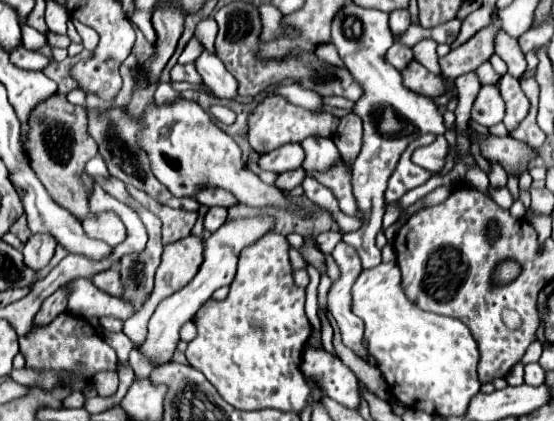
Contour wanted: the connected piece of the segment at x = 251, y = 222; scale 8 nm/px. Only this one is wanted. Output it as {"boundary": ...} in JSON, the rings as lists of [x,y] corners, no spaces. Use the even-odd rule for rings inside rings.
{"boundary":[[[255,216],[255,218],[241,218],[241,220],[235,220],[235,222],[227,222],[215,234],[211,234],[205,240],[201,270],[197,272],[187,286],[183,286],[179,292],[175,292],[169,298],[165,298],[157,306],[157,310],[153,312],[153,316],[149,320],[149,334],[147,334],[145,344],[141,346],[141,352],[147,354],[149,358],[157,360],[157,364],[167,362],[167,358],[171,358],[173,352],[175,352],[175,344],[179,342],[179,328],[195,316],[195,312],[201,308],[201,304],[207,298],[211,298],[211,294],[217,288],[231,284],[231,280],[235,276],[235,266],[237,266],[239,252],[245,246],[249,246],[251,242],[255,242],[259,236],[269,232],[271,226],[273,226],[273,218],[269,218],[269,216]]]}

